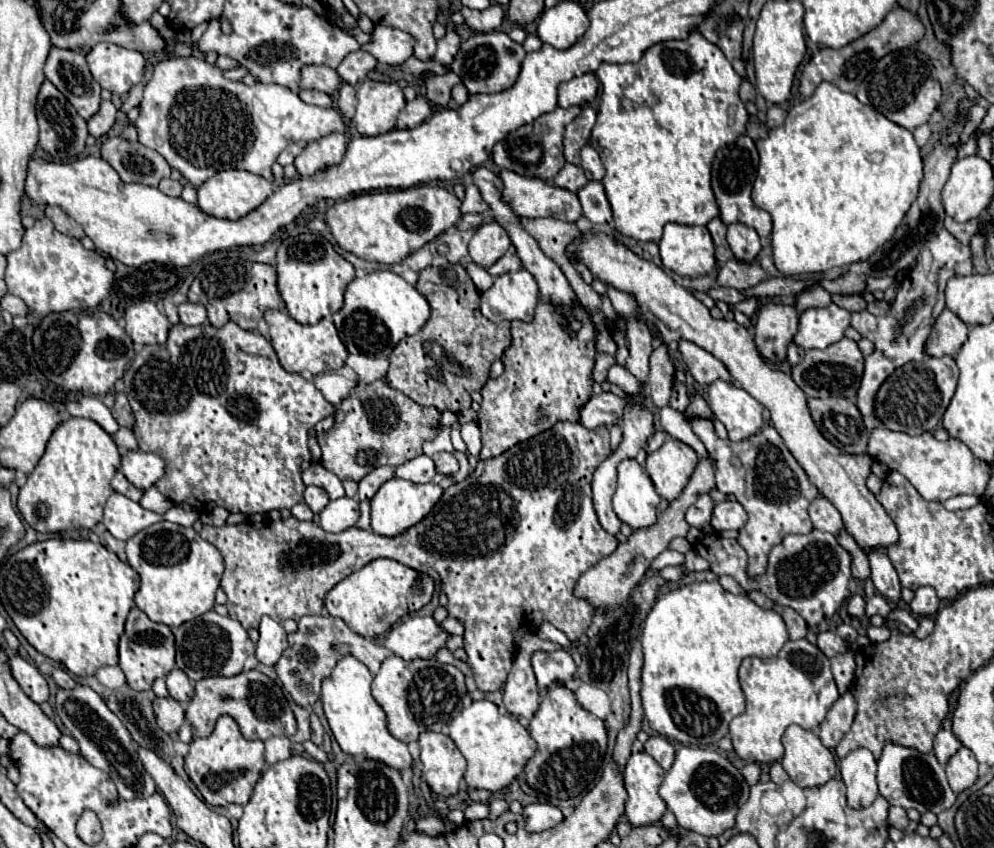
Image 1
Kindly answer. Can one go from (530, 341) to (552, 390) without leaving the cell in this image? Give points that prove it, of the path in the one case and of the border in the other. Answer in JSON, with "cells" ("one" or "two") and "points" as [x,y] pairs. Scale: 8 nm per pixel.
{"cells":"one","points":[[554,389]]}

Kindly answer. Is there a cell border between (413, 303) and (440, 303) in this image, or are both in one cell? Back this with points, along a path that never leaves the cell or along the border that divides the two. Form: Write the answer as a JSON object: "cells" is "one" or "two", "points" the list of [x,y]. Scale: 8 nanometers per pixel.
{"cells":"two","points":[[388,359],[393,348],[403,338],[417,334],[430,318],[431,307],[415,286]]}

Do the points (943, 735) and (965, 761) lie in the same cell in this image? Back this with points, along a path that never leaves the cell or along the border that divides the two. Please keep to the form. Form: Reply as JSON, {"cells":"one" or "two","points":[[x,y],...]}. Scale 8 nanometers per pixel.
{"cells":"two","points":[[944,765],[962,746]]}

